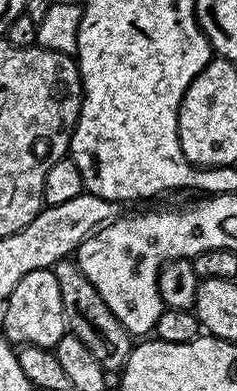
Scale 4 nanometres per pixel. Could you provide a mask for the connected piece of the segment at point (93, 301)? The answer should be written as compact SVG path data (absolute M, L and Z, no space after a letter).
M69 259L61 260L54 265L52 271L56 274L56 282L60 282L60 302L64 302L64 314L66 315L66 327L69 335L80 338L88 350L92 350L92 355L96 357L96 362L107 374L121 373L125 368L130 350L132 347L132 337L129 330L108 310L108 302L96 294L92 282L84 278L84 274L79 270L77 263Z

